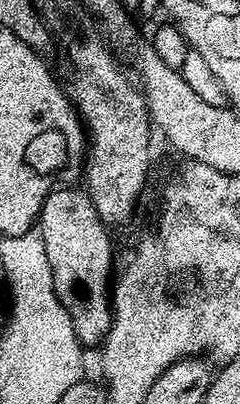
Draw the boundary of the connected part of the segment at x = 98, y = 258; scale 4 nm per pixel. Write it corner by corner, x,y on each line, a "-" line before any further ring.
62,187
51,190
50,196
44,201
44,205
38,214
36,229
42,234
44,250
48,253
48,265
52,265
52,281
54,292
64,305
68,317
72,317
72,329
76,329
76,337
82,343
83,348
97,348
105,340
110,332
110,323
114,319
112,310
112,275
110,270
114,267
114,253
110,249
110,235
107,224
96,213
90,196
85,190
74,187

